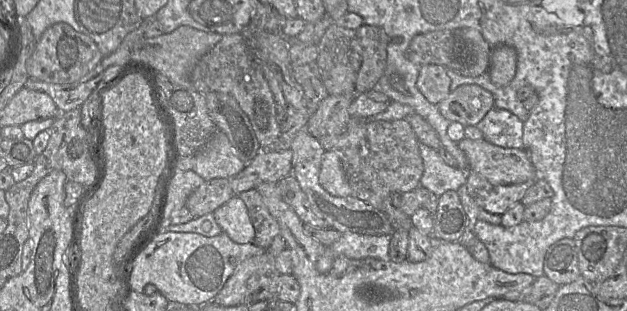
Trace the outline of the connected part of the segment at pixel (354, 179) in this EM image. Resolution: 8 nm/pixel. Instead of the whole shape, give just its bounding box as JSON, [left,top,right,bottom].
[318,117,424,211]

